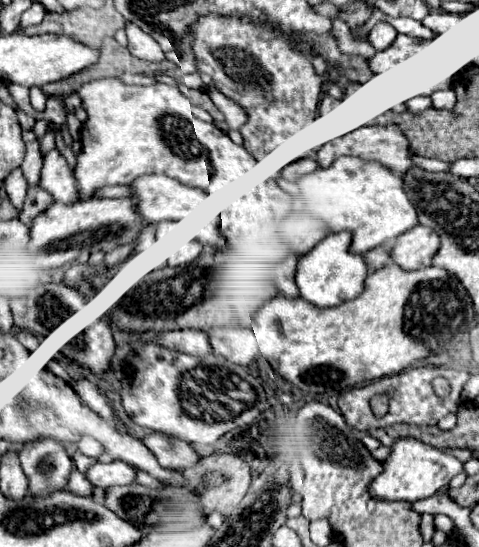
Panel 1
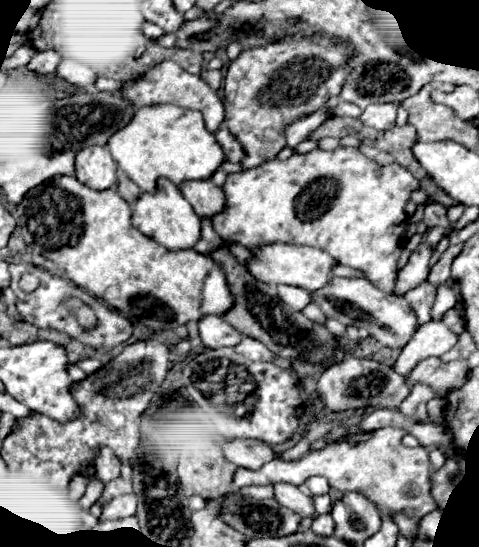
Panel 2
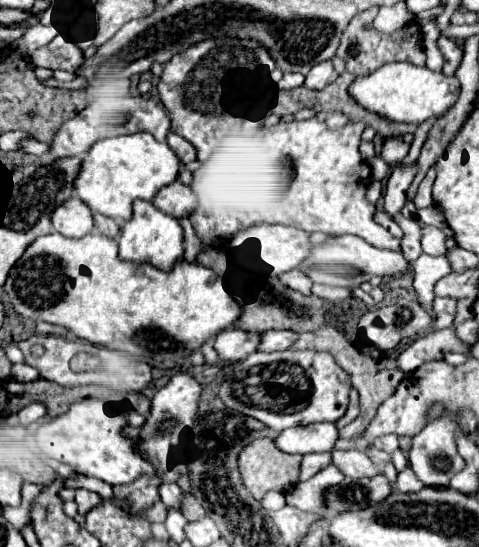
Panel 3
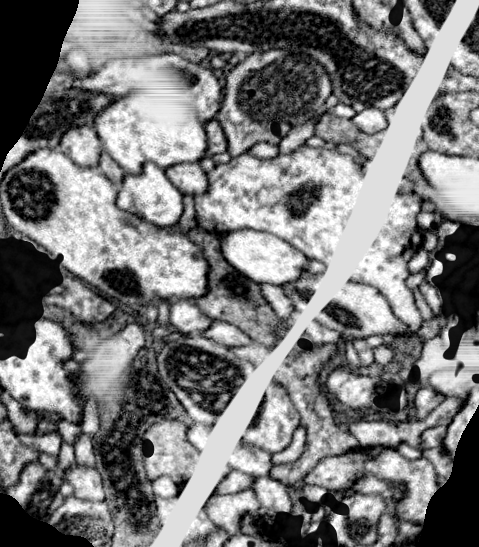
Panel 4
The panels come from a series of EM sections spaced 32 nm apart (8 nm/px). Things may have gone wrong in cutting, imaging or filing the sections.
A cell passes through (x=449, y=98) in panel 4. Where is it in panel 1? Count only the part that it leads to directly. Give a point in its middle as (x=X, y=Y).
(x=87, y=26)

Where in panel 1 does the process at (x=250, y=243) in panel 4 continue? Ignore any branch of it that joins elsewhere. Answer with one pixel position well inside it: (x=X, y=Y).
(x=159, y=196)

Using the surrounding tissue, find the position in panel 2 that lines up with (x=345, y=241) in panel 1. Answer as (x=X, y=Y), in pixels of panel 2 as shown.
(x=166, y=189)

